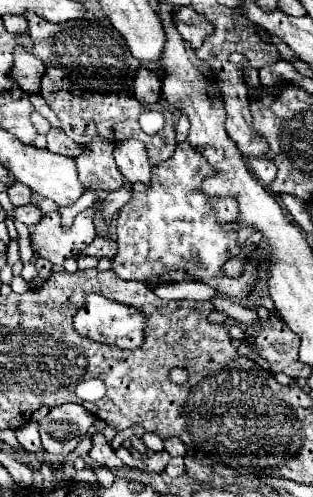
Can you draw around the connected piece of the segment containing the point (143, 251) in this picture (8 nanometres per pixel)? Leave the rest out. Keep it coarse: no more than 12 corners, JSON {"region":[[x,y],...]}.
{"region":[[189,143],[133,185],[113,271],[149,287],[201,281],[245,303],[239,205]]}

